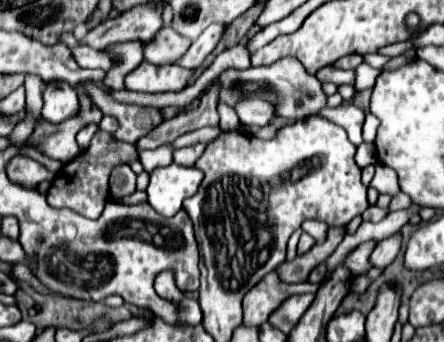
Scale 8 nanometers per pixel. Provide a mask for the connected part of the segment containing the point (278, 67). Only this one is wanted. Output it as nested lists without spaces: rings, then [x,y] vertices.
[[[283,58],[275,64],[259,66],[259,68],[251,66],[247,70],[227,68],[213,82],[217,82],[219,86],[219,102],[225,102],[231,108],[241,100],[261,98],[261,100],[277,104],[277,114],[287,116],[287,118],[305,118],[321,110],[327,100],[321,90],[321,82],[315,76],[307,74],[301,62],[297,62],[297,58]]]

